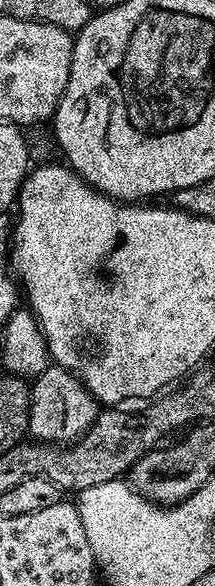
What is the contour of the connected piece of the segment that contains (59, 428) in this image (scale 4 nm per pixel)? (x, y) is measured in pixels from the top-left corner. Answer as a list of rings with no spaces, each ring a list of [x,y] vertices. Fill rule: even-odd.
[[[49,367],[30,385],[32,402],[28,408],[28,433],[40,443],[72,443],[96,421],[98,402],[91,391],[67,369]]]

